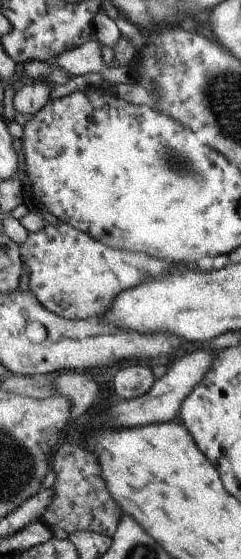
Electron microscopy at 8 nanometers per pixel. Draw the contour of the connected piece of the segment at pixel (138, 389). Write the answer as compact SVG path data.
M136 362L121 367L113 375L113 393L123 399L133 399L145 395L153 386L154 377L149 367L138 365Z

